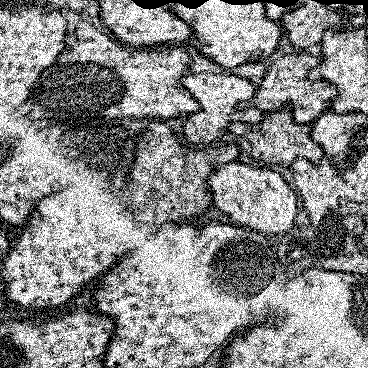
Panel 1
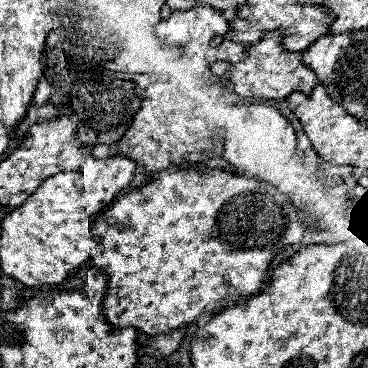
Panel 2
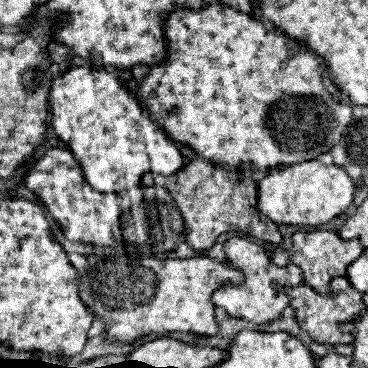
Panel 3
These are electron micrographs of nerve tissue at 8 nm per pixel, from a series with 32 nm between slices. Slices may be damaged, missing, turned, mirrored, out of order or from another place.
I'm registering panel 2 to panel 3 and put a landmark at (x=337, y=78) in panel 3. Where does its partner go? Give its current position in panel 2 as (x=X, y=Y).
(x=285, y=269)

